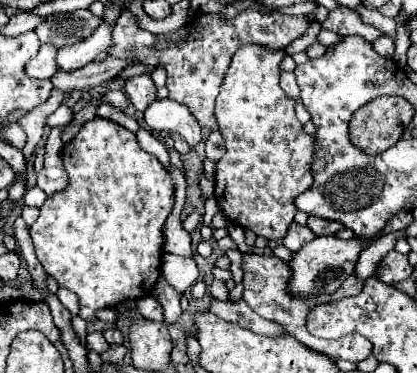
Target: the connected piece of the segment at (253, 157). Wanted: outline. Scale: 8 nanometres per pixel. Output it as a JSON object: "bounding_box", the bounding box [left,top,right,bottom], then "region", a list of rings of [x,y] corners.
{"bounding_box":[214,45,314,241],"region":[[[244,45],[240,47],[232,63],[226,71],[220,95],[216,99],[216,119],[220,125],[220,133],[224,137],[226,153],[218,161],[216,175],[214,175],[214,199],[220,205],[224,217],[242,229],[254,231],[258,237],[268,241],[280,241],[288,233],[290,223],[296,215],[294,197],[304,193],[312,185],[312,153],[314,153],[314,139],[304,133],[302,123],[294,115],[294,99],[286,97],[278,85],[280,77],[280,61],[284,59],[284,49],[264,49],[258,45]]]}

